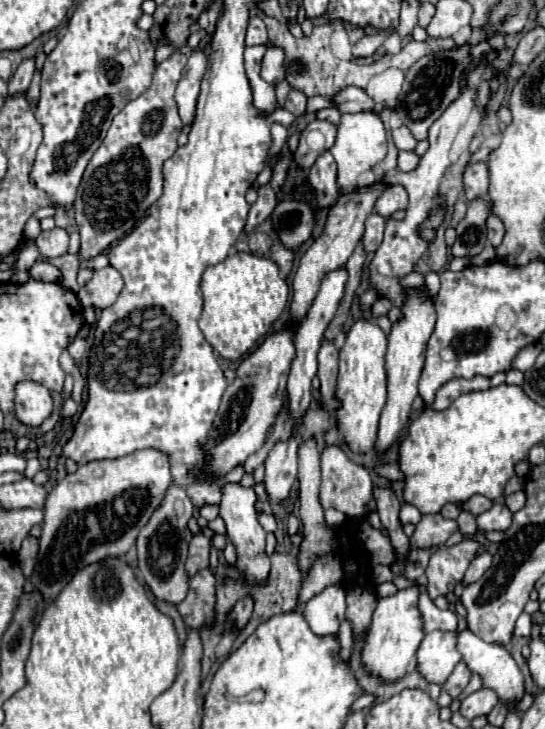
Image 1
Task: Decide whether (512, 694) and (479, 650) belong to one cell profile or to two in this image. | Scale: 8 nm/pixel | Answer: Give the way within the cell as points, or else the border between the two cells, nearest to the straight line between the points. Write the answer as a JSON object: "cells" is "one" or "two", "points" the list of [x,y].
{"cells":"one","points":[[495,670]]}

